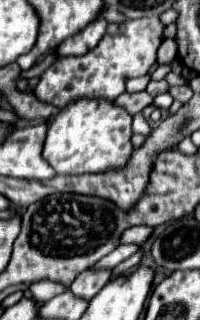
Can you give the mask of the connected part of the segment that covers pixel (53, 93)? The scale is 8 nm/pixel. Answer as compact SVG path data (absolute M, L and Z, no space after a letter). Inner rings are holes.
M158 16L124 20L120 24L108 24L104 38L96 48L82 56L58 56L50 68L40 76L34 96L40 102L52 106L66 106L70 100L88 96L88 98L118 98L126 90L126 80L144 76L150 66L156 62L156 52L162 44L164 24Z

